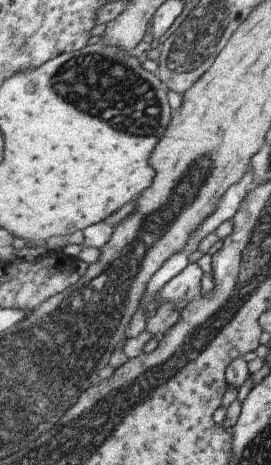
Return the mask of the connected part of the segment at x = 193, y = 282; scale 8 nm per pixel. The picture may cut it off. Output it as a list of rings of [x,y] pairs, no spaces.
[[[198,262],[188,263],[179,275],[172,277],[163,287],[163,299],[176,305],[179,301],[191,301],[200,296],[202,277],[205,271]]]

